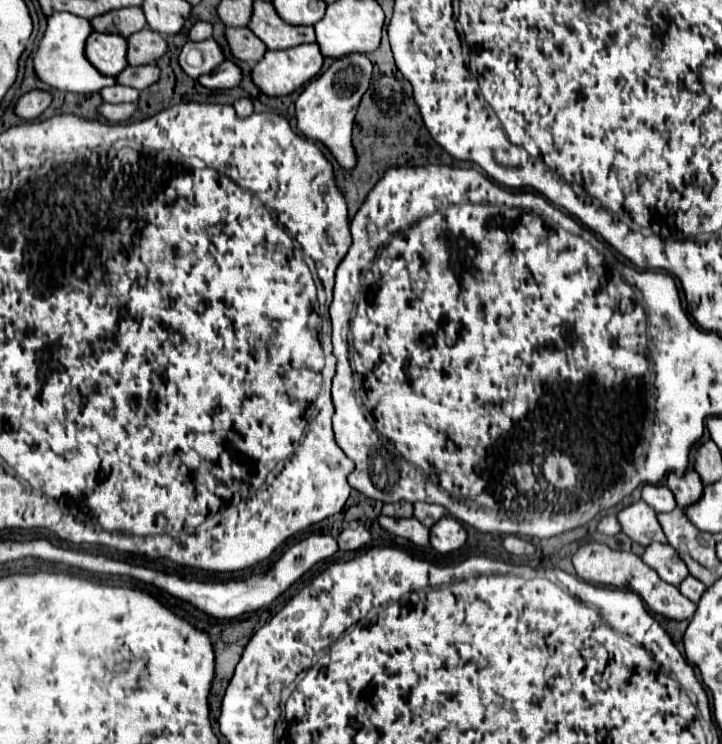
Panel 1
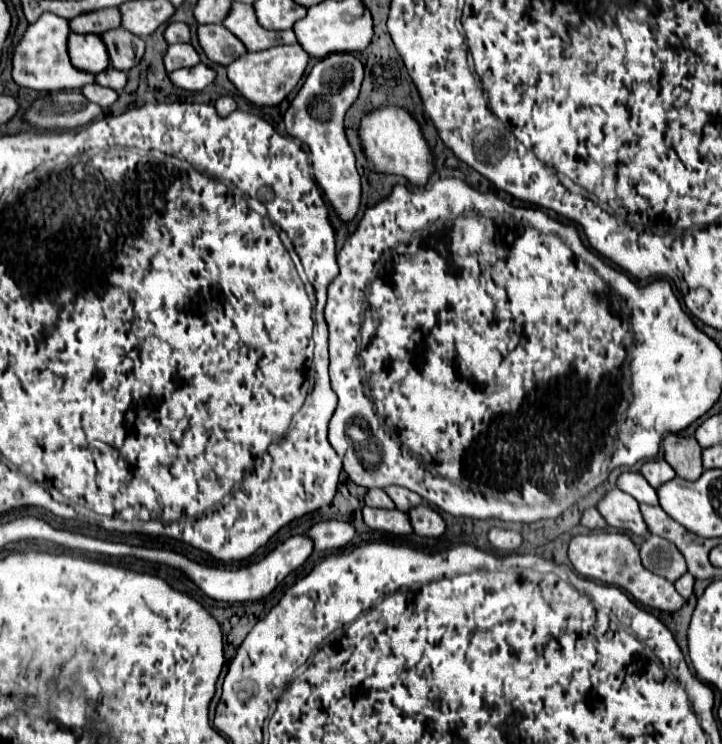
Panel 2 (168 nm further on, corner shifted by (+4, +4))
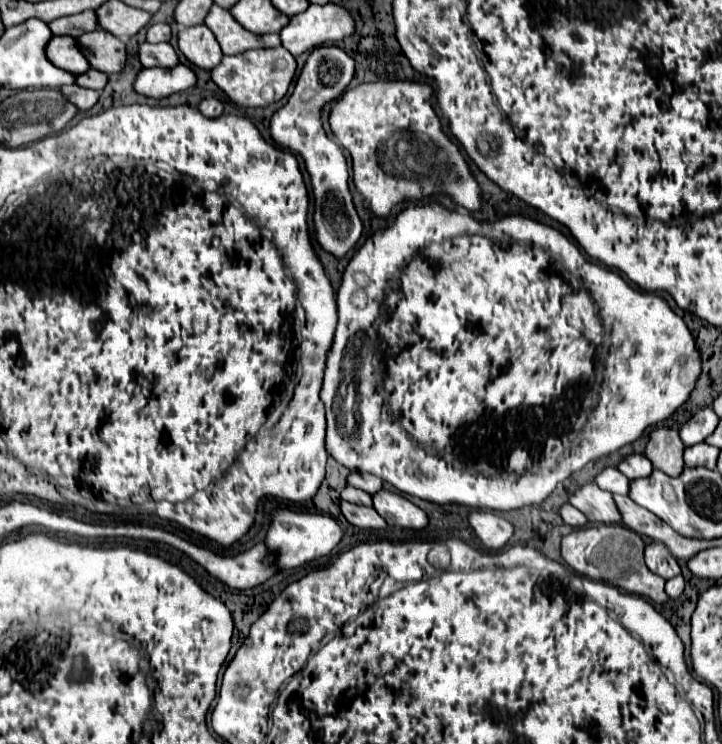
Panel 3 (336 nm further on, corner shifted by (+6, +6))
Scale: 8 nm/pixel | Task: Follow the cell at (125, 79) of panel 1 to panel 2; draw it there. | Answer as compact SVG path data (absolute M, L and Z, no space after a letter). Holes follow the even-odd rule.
M108 67L104 73L96 75L96 83L104 85L104 87L110 87L114 91L122 91L126 87L126 83L128 83L128 75L124 71Z

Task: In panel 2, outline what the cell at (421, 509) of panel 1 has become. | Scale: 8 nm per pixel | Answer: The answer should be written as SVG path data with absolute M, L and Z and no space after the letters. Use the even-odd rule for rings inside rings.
M386 487L384 489L390 497L392 497L392 501L396 503L396 509L400 509L400 511L404 511L404 513L408 513L410 509L414 509L414 507L420 507L420 505L424 505L424 499L418 495L418 493L412 493L412 491L408 491L408 489L404 489L404 487Z

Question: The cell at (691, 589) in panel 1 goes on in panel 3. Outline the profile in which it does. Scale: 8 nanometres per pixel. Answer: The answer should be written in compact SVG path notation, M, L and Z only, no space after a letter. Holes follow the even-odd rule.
M682 575L672 577L672 579L668 579L668 581L666 581L666 593L668 593L668 597L670 597L670 599L680 597L680 595L682 595L682 591L684 591L684 577L682 577Z

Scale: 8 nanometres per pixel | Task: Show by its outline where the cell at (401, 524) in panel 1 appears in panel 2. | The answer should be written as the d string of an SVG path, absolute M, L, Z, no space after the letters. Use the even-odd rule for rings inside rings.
M364 507L364 523L370 529L378 529L378 531L388 531L388 533L396 533L396 535L410 535L412 533L412 523L408 513L400 511L400 509L376 509L376 507Z

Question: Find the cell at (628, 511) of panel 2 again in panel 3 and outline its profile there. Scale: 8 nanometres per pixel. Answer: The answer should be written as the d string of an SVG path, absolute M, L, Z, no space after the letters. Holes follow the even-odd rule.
M586 483L576 489L568 497L568 503L582 511L590 523L620 523L620 513L612 501L612 495L596 483Z

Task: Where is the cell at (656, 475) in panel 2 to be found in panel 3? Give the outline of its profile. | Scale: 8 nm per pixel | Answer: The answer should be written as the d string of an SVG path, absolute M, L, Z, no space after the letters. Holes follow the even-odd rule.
M634 453L634 455L628 455L626 459L622 459L618 463L618 471L622 475L626 475L628 479L638 479L638 477L648 477L652 473L652 463L640 455L640 453Z

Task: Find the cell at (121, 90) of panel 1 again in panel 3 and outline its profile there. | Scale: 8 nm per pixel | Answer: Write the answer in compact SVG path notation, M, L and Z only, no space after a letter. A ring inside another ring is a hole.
M66 85L66 87L60 87L60 91L80 111L92 109L96 105L96 101L98 101L98 91L94 91L94 89L84 89L84 87L78 87L78 85Z

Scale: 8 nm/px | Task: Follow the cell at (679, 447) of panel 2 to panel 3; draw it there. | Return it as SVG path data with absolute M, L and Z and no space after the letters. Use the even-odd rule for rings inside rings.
M668 427L654 429L650 433L650 439L644 451L644 455L652 461L654 469L660 469L670 477L676 477L682 473L684 469L682 453L684 453L684 443L680 441L678 431Z

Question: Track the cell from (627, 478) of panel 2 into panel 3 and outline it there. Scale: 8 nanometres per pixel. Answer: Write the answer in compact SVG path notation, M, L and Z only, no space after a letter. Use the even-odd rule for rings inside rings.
M606 467L602 473L598 473L594 477L594 483L598 487L610 491L610 493L622 493L622 495L626 495L630 479L626 479L620 471L616 471L616 467Z

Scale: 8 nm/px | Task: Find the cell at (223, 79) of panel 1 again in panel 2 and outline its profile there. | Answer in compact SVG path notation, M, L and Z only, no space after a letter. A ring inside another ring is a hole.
M198 63L190 69L178 69L174 73L170 73L170 79L176 87L180 89L188 89L188 91L202 91L204 87L208 87L210 83L214 83L216 79L216 71L210 69L204 63Z

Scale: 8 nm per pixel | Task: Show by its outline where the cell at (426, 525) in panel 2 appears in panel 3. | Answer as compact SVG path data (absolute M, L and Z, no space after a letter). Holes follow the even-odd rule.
M386 489L372 495L372 507L378 511L378 515L382 515L388 525L394 527L422 529L428 525L428 517L420 507Z

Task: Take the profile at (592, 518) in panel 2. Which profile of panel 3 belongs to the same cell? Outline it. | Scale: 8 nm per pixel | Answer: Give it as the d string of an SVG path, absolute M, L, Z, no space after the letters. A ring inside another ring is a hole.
M564 503L564 505L560 507L560 517L562 517L562 521L564 521L566 525L572 525L572 527L584 527L584 525L588 523L588 519L586 519L578 509L574 509L574 507L568 505L568 503Z

